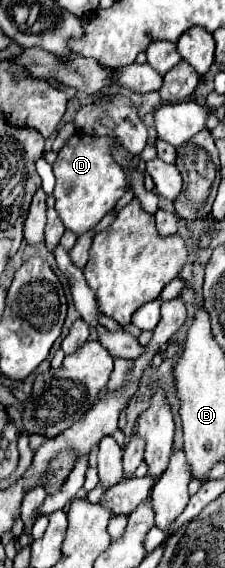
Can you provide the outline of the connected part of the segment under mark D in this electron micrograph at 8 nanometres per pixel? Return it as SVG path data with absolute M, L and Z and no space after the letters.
M75 132L69 136L65 146L61 148L57 162L53 164L53 174L57 178L55 184L55 210L59 212L67 230L77 236L95 228L97 222L115 208L117 200L125 194L125 174L123 168L113 160L109 152L111 138L109 136L89 136Z

